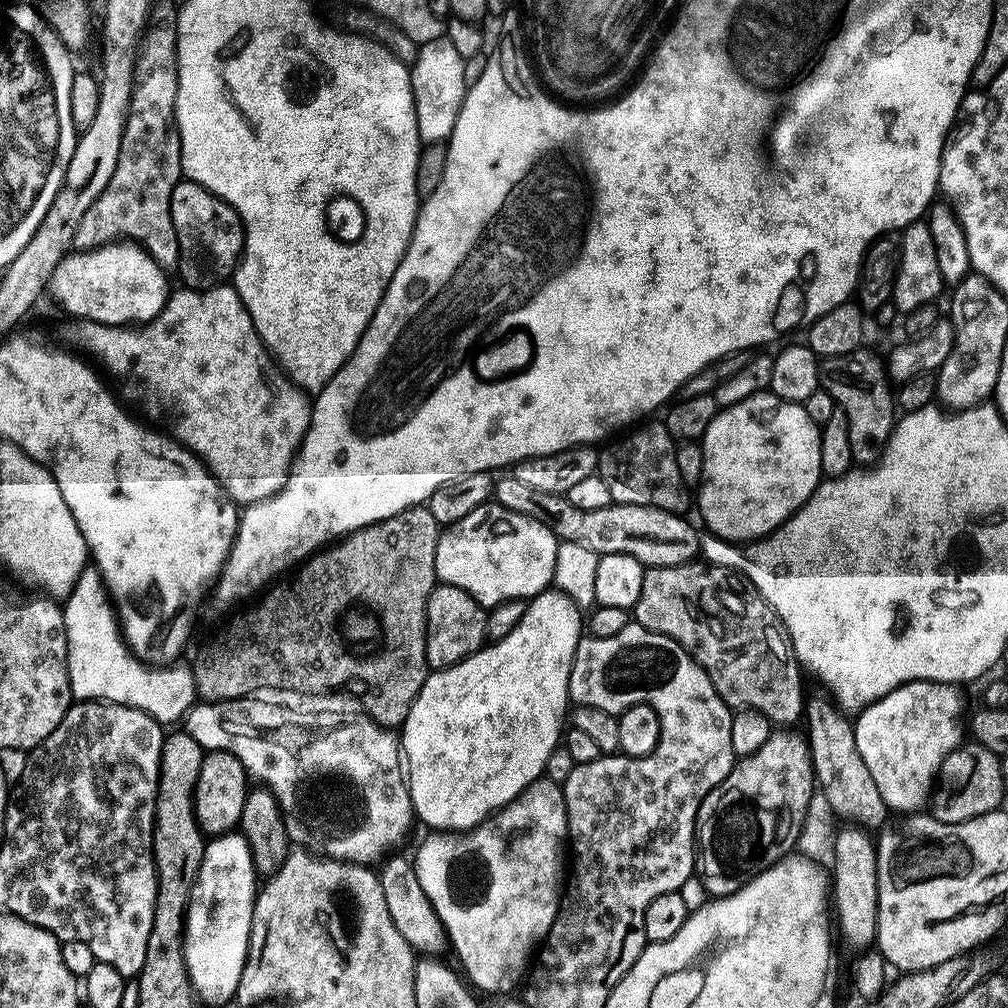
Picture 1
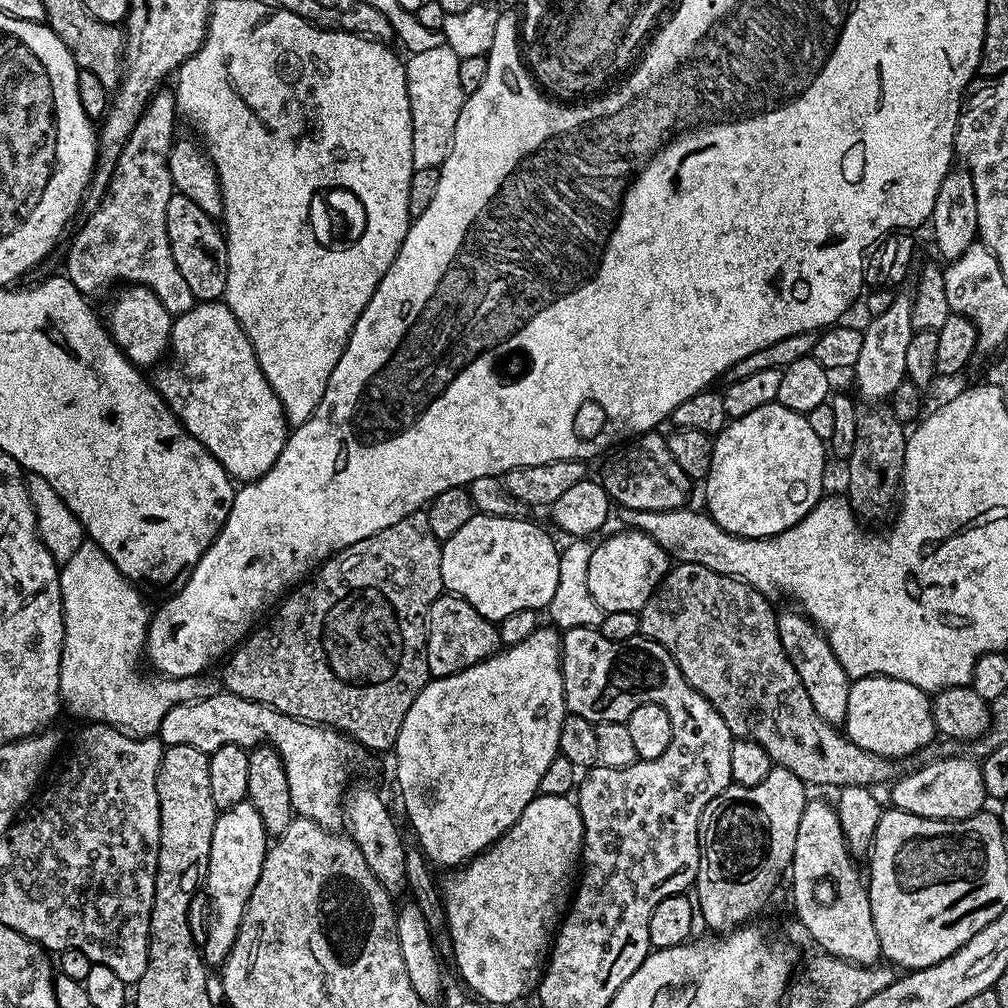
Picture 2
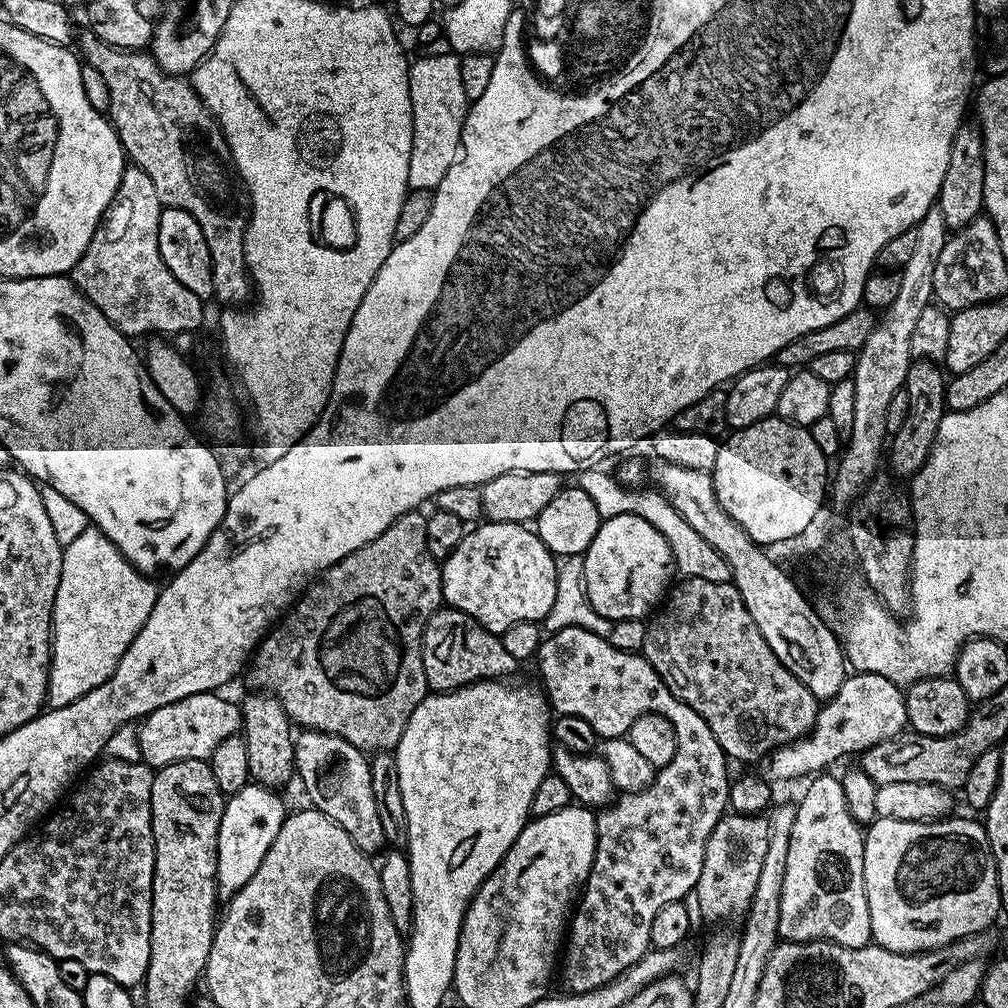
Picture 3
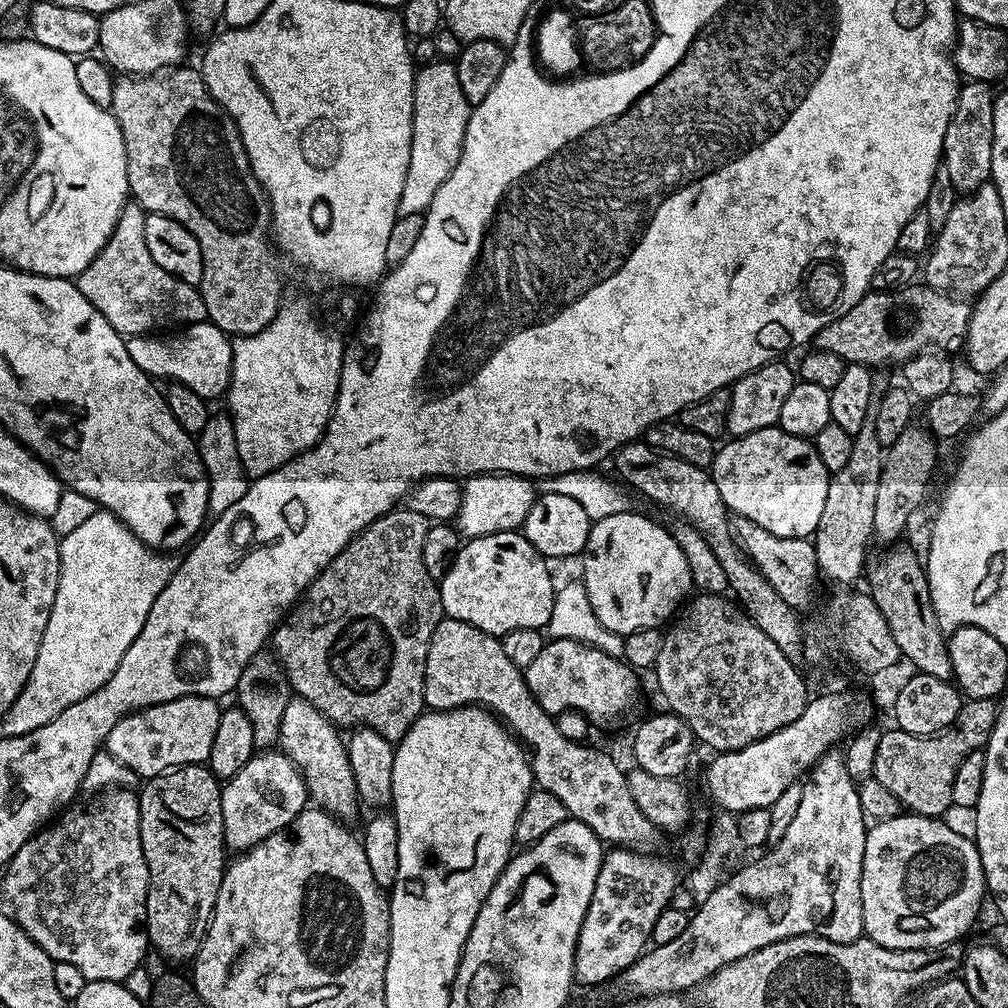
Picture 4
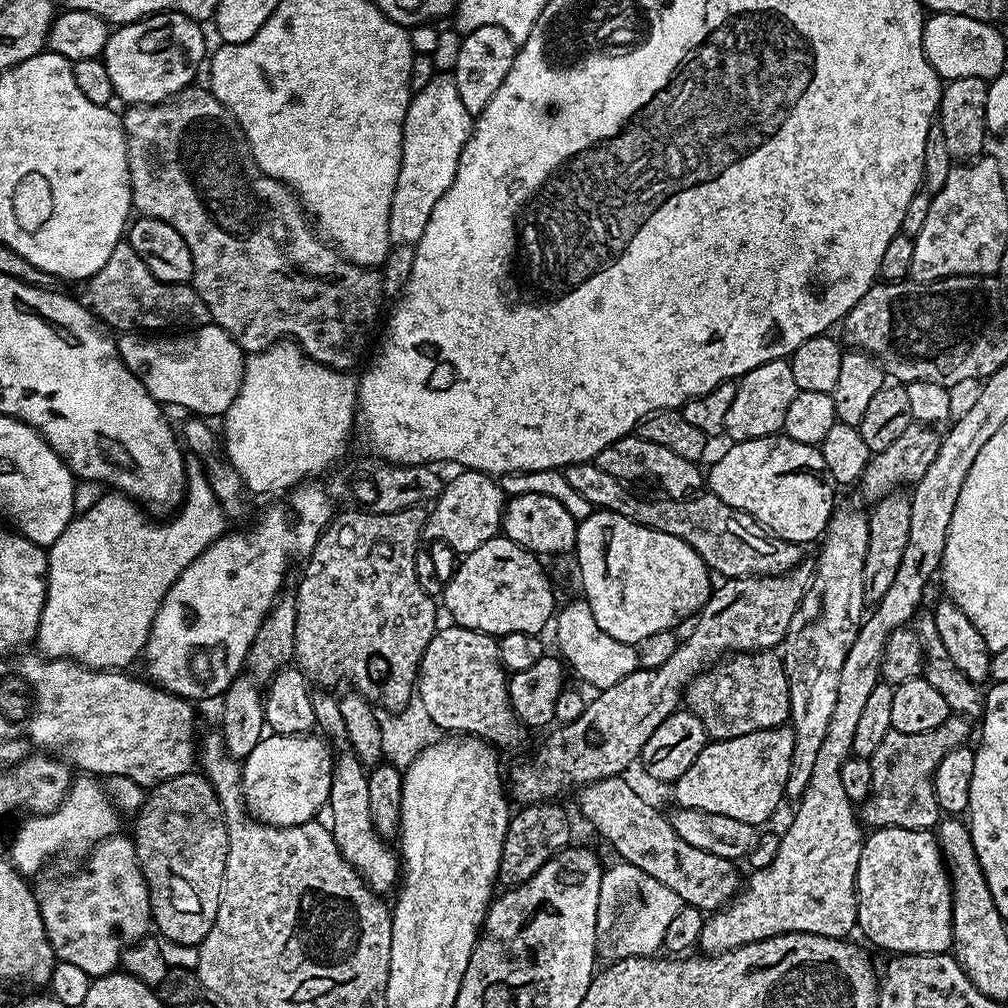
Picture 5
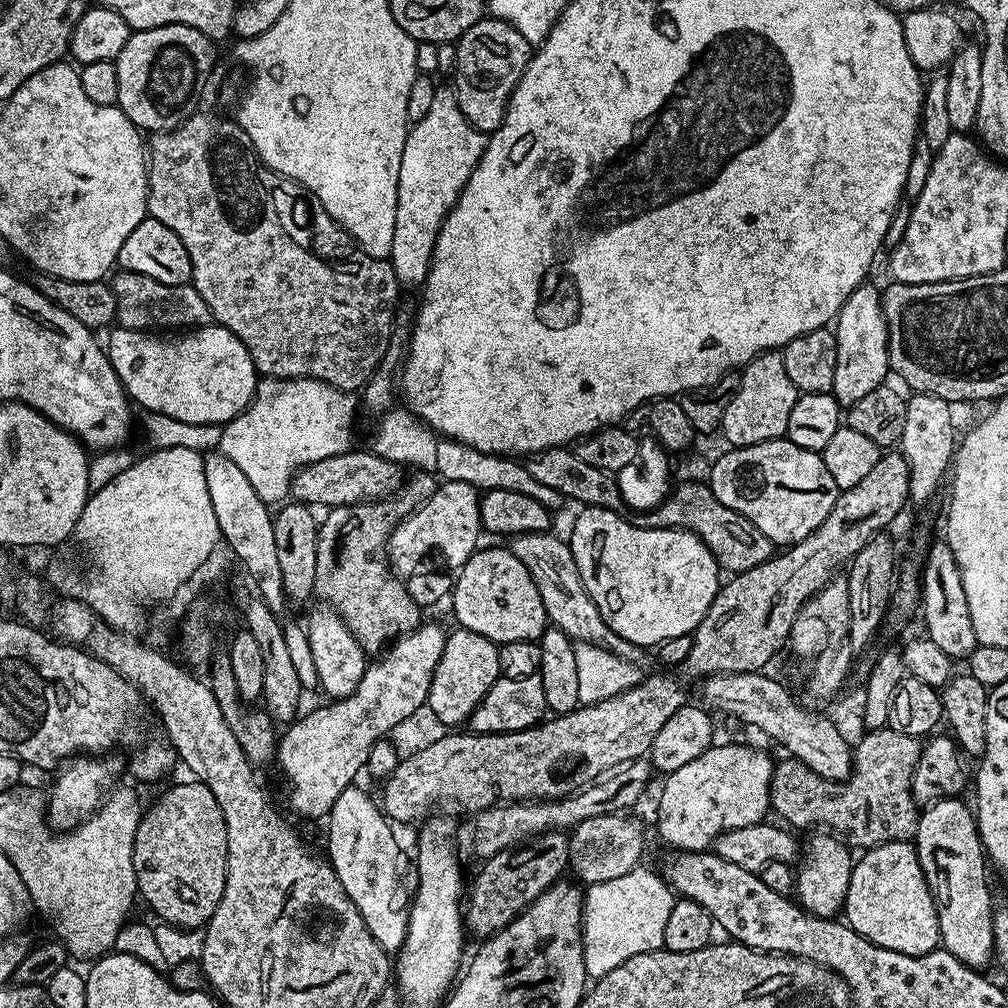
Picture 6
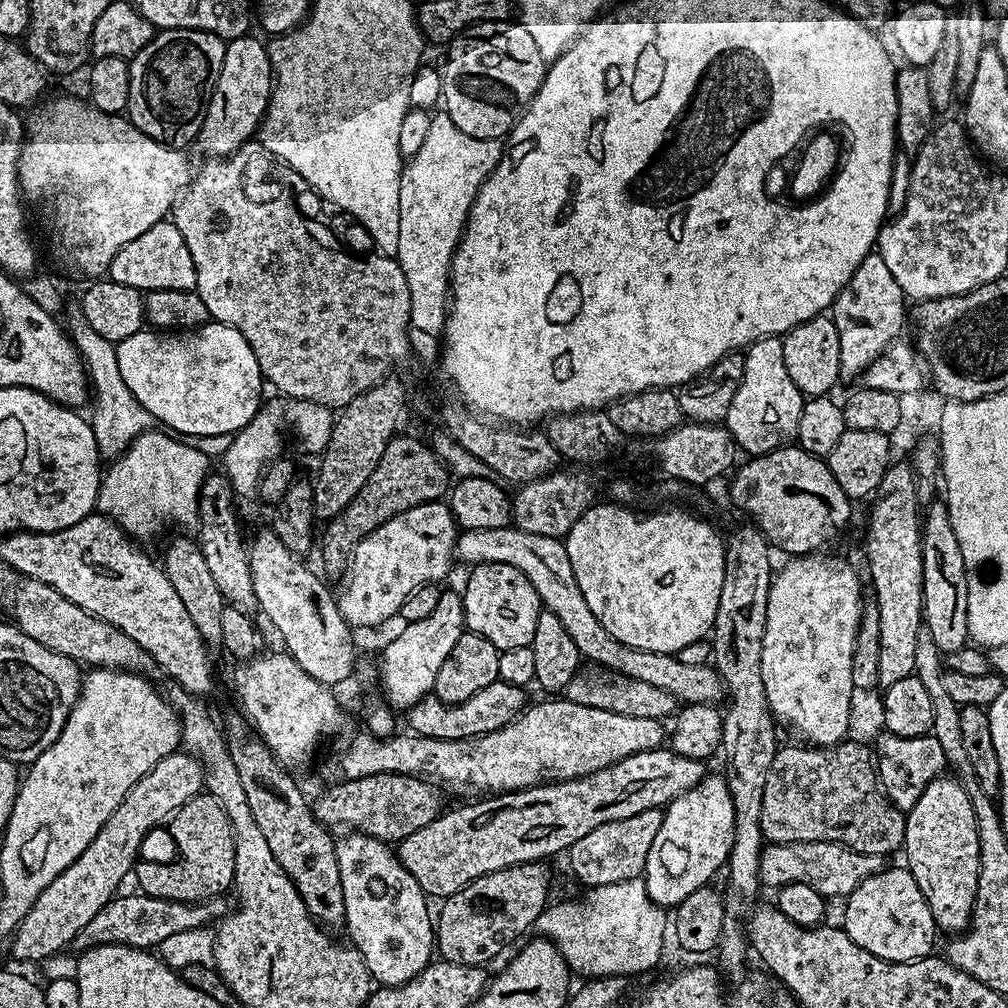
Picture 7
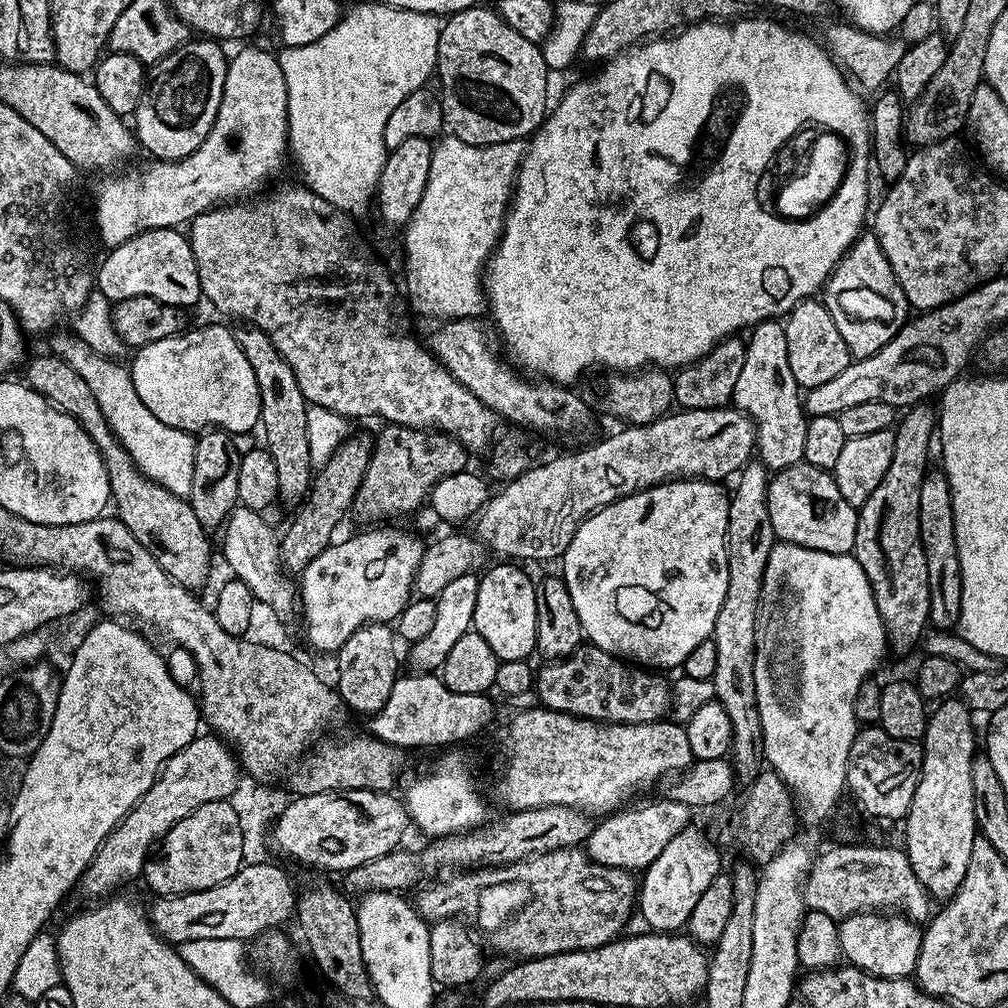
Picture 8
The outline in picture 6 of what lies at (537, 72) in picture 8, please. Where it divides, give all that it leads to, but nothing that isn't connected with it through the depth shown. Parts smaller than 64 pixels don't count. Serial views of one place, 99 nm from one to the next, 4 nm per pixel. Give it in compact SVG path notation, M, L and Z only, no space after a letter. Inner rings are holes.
M485 18L462 34L456 48L456 84L454 91L458 110L480 132L498 130L508 109L508 99L518 86L522 74L532 59L533 45L511 24L495 18Z

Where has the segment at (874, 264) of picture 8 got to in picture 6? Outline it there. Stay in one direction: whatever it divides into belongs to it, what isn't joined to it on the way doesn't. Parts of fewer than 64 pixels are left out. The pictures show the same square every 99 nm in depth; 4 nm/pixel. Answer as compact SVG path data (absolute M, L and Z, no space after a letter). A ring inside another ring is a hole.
M865 282L846 298L834 321L834 331L838 342L838 362L834 366L834 386L832 397L839 402L841 409L847 410L859 402L870 390L881 387L890 376L888 367L888 327L880 301L882 292L878 287L871 288Z

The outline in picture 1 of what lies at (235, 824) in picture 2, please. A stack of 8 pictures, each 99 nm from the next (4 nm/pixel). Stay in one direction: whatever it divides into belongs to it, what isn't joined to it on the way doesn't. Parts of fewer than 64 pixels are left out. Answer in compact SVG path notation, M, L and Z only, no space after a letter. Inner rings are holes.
M239 831L226 832L205 843L204 861L188 902L184 938L188 976L205 1005L231 1001L238 990L238 982L242 982L258 891L256 879L258 873L252 861L252 850L247 837Z

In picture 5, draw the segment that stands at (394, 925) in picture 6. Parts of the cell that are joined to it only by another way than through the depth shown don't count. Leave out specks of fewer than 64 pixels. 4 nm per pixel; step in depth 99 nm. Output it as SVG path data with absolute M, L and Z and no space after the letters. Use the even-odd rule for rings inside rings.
M351 750L337 751L332 765L332 781L328 795L327 811L332 811L330 827L332 837L338 850L359 872L364 883L377 894L385 894L397 887L402 876L402 860L395 851L392 852L385 839L375 830L370 820L369 787L367 785L369 769Z

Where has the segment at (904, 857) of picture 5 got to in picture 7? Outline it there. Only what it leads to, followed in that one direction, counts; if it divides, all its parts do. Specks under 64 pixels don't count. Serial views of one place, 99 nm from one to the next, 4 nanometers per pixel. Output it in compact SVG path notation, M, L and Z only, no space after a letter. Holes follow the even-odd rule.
M885 867L883 870L867 876L843 901L844 932L862 950L870 950L891 964L901 964L911 960L920 960L924 956L933 955L938 937L938 929L934 922L934 914L930 914L930 906L918 890L918 882L914 882L914 874L907 867Z

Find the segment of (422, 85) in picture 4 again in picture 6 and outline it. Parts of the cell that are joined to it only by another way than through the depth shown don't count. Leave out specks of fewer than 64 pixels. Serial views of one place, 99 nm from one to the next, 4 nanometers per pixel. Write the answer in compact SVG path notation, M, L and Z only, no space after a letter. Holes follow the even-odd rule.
M437 87L430 110L426 110L426 114L422 114L422 118L409 127L406 146L402 150L402 170L398 170L398 210L394 218L394 246L390 246L390 263L401 285L423 285L428 276L428 268L432 265L432 251L442 222L458 202L487 145L488 136L470 126L462 110L458 110L455 91L451 87Z

